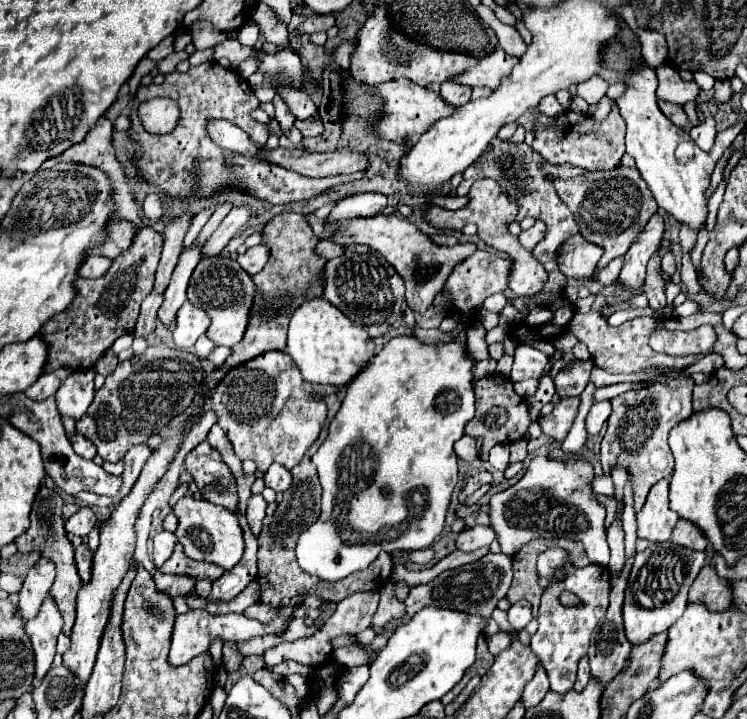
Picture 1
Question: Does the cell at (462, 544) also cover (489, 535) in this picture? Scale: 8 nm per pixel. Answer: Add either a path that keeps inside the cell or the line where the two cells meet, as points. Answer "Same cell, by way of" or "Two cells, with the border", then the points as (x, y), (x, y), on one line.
Same cell, by way of (476, 543)

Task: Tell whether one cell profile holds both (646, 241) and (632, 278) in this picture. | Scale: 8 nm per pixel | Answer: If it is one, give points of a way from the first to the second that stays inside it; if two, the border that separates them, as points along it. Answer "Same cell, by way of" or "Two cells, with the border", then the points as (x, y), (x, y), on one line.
Same cell, by way of (635, 255)

